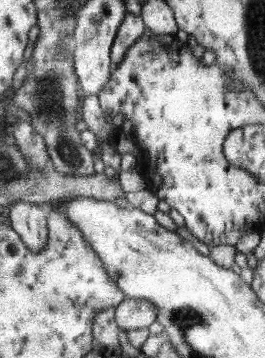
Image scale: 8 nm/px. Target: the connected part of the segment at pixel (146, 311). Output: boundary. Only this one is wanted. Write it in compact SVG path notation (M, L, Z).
M126 298L116 308L116 321L127 331L151 326L157 320L157 309L149 300Z

